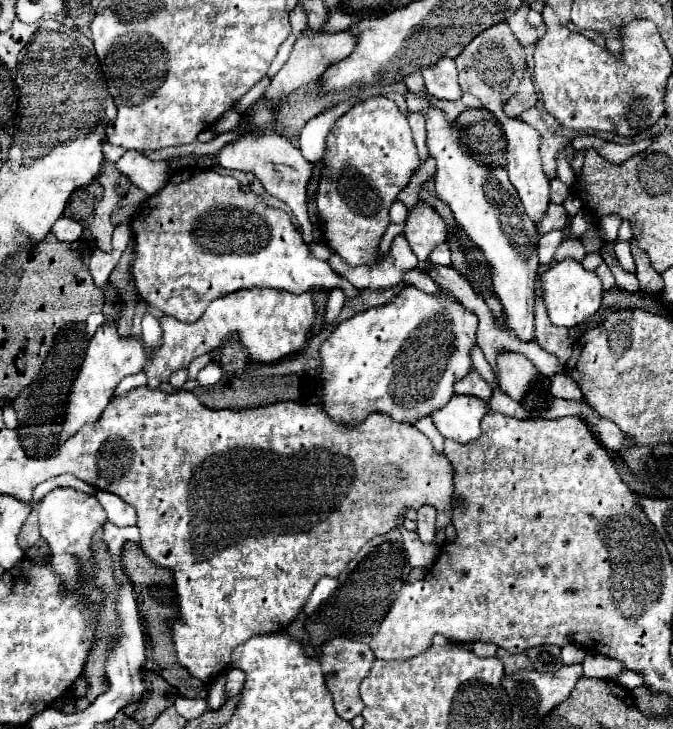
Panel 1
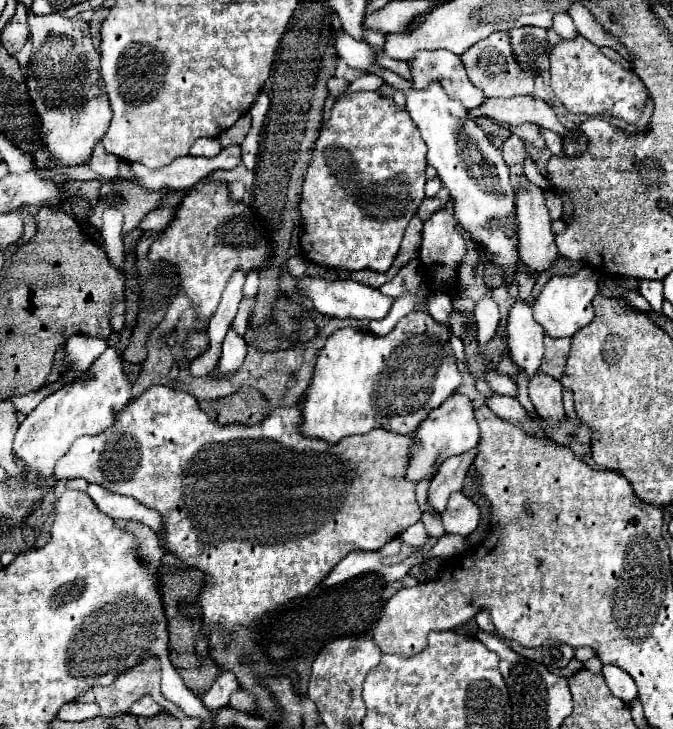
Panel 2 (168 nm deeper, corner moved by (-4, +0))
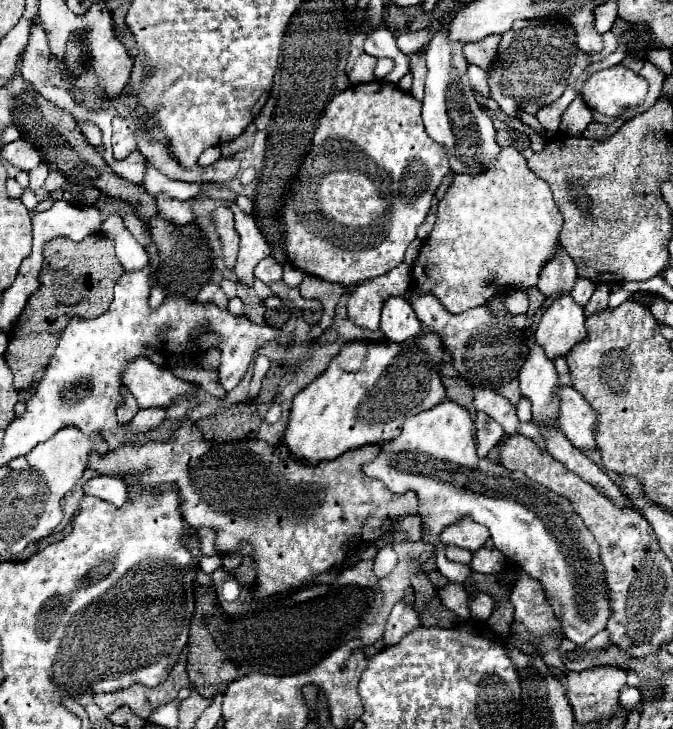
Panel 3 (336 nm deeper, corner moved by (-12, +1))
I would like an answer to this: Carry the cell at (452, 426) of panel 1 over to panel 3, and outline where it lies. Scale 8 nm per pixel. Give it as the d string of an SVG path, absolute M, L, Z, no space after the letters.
M442 400L432 410L420 412L410 420L406 420L402 434L396 440L384 442L380 456L364 464L364 474L382 480L394 494L404 494L408 490L414 490L418 494L420 500L418 514L422 516L422 526L428 526L432 532L432 544L438 542L436 536L448 524L464 518L466 514L472 516L476 522L488 526L494 546L508 560L522 564L522 568L530 576L540 580L540 584L546 588L546 596L554 608L554 614L558 616L558 620L562 620L564 636L570 638L574 644L584 646L594 634L604 630L608 622L608 596L602 580L596 540L592 540L592 534L584 528L580 516L574 514L572 504L568 504L568 500L556 496L554 492L536 482L530 484L530 480L522 472L512 472L492 462L480 462L476 454L472 416L458 402Z

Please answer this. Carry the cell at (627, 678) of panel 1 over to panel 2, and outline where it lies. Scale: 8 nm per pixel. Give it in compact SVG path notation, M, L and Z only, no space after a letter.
M604 665L602 675L606 677L606 683L608 683L612 695L622 699L624 703L630 703L632 699L636 699L636 685L634 685L632 677L628 677L626 671L622 671L620 667L614 667L614 665Z

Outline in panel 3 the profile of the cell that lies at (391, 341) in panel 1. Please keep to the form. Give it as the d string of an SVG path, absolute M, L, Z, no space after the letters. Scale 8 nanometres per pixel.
M432 332L402 344L360 340L342 344L328 368L294 396L284 444L298 460L318 464L364 444L394 440L406 418L430 410L446 398L440 374L444 352L440 336Z

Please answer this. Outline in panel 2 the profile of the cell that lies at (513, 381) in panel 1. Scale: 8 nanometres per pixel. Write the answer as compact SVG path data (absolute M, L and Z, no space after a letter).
M538 373L528 383L530 399L536 407L536 413L546 419L552 427L558 427L564 419L564 405L562 405L562 387L554 377Z

